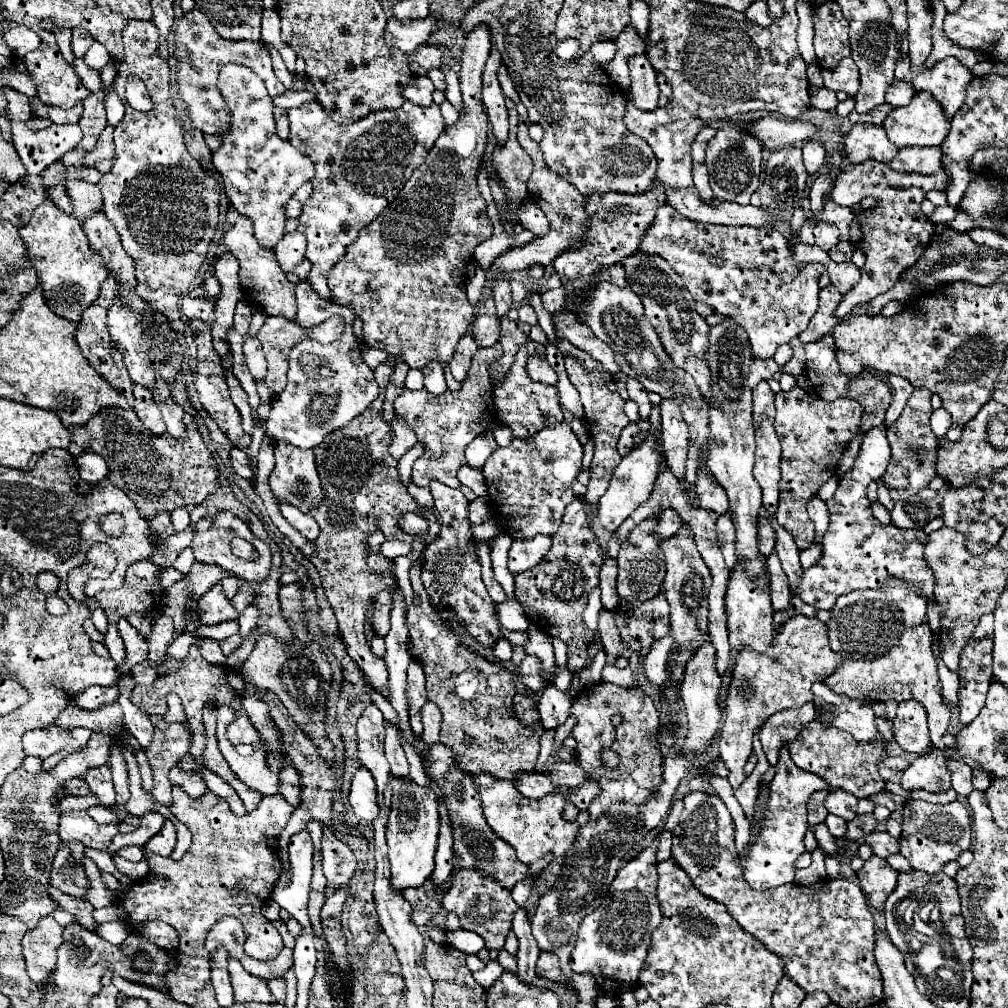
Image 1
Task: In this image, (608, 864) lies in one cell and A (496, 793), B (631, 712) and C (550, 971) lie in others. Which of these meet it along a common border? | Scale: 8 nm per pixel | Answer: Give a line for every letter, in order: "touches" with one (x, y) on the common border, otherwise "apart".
A: touches (572, 846)
B: touches (616, 802)
C: touches (558, 962)

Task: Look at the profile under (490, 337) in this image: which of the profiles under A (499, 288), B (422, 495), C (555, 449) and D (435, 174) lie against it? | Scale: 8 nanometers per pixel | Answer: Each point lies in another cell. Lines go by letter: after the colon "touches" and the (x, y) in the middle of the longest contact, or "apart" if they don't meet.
A: touches (495, 307)
B: apart
C: apart
D: touches (472, 320)

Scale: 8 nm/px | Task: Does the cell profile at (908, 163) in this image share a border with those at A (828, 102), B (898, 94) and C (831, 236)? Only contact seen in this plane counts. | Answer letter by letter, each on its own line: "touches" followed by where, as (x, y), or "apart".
A: apart
B: apart
C: apart

